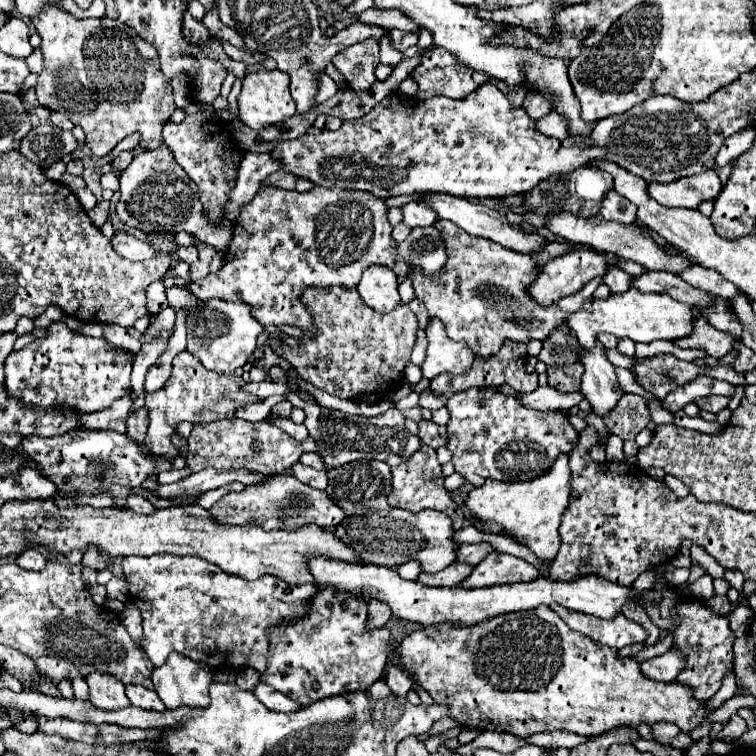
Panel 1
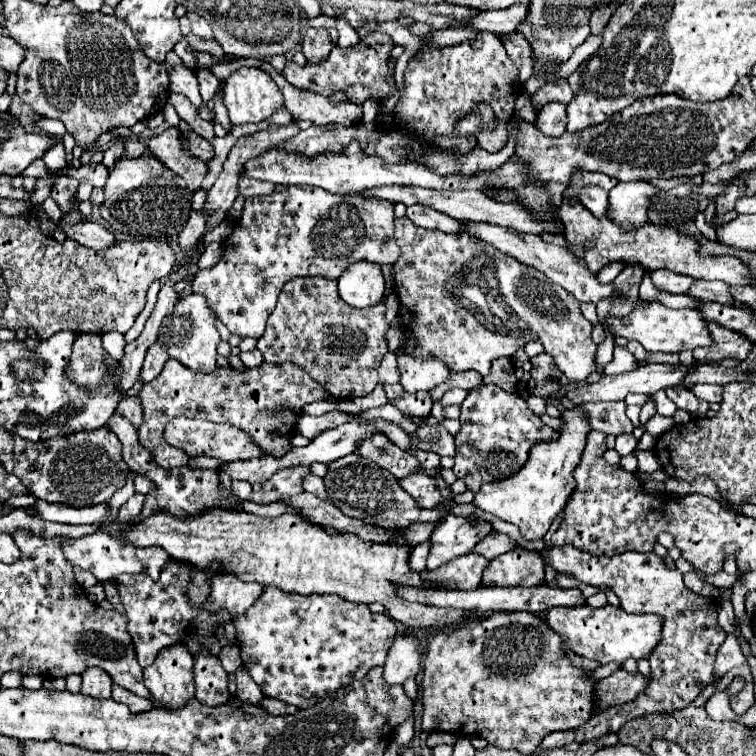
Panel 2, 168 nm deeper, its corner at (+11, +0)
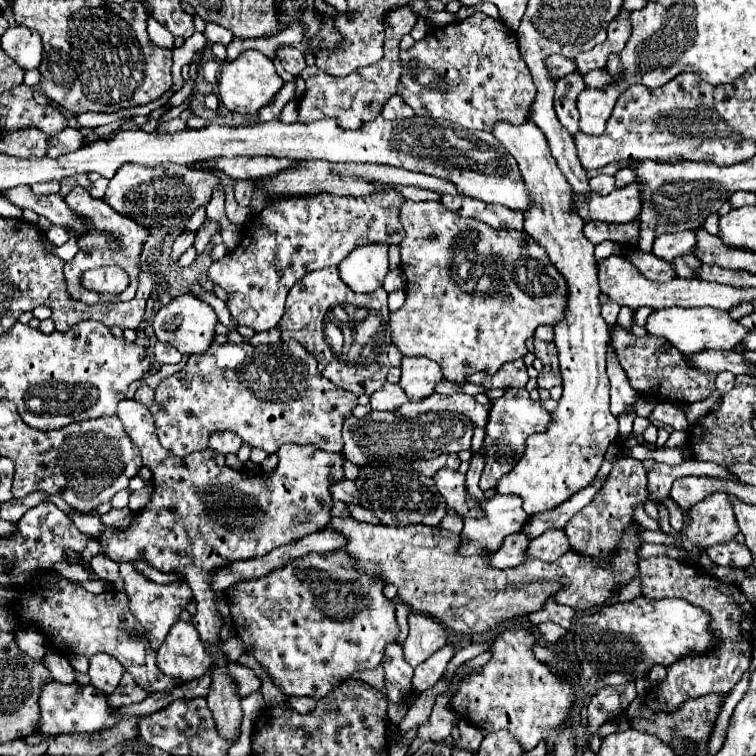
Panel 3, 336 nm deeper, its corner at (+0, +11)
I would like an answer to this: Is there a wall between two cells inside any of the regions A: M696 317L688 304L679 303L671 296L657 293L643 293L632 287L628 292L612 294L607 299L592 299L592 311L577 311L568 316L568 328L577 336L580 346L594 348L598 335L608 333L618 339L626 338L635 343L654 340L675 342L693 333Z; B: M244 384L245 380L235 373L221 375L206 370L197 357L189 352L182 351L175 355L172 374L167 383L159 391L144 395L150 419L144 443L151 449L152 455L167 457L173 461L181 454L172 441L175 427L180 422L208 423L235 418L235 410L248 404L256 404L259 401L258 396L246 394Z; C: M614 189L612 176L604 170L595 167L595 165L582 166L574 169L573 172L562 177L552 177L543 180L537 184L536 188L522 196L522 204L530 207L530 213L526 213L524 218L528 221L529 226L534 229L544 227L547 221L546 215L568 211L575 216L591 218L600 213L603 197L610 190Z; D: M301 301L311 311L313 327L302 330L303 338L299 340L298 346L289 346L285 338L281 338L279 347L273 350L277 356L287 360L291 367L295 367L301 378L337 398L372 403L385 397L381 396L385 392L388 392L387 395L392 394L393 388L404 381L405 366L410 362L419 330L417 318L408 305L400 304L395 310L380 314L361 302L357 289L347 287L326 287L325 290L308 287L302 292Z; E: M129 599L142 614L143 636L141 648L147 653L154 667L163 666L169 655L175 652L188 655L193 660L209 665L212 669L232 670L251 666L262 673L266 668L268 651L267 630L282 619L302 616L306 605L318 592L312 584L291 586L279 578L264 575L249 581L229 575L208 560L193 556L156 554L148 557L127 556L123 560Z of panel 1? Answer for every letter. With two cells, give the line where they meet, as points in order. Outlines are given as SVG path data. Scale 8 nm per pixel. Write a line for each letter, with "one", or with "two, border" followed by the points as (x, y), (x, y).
A: one
B: one
C: one
D: one
E: one

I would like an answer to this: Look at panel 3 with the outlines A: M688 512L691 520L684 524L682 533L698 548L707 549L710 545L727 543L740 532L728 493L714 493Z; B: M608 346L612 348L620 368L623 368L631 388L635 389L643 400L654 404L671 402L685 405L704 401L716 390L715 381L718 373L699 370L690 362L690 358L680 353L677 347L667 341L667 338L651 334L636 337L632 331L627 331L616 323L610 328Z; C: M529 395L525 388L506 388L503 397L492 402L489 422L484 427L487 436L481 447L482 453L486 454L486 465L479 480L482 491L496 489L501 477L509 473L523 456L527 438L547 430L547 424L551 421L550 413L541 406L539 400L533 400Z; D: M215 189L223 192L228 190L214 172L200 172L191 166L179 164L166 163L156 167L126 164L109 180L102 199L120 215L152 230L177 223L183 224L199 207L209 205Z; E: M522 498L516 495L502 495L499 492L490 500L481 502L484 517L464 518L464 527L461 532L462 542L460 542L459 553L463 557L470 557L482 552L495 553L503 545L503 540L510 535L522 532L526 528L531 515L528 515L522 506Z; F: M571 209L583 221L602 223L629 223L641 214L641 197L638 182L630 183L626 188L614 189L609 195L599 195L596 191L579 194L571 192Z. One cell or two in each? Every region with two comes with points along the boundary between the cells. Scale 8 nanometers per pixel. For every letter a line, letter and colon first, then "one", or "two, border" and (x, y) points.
A: one
B: one
C: one
D: one
E: one
F: one

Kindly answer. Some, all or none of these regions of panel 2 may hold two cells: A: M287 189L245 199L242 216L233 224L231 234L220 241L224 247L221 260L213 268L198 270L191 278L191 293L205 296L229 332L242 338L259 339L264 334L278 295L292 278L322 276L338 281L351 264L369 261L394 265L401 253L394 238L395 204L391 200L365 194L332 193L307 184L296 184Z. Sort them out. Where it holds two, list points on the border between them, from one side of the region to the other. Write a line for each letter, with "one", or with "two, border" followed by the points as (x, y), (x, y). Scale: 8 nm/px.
A: one

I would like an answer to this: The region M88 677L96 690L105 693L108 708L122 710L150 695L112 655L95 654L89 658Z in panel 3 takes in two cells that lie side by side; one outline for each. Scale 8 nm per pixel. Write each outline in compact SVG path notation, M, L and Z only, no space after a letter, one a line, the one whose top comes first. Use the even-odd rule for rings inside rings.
M95 654L89 658L88 677L96 690L109 694L115 691L125 672L124 667L112 655Z
M129 672L123 673L119 685L112 693L106 694L108 708L122 710L127 706L143 701L150 693L139 687Z

